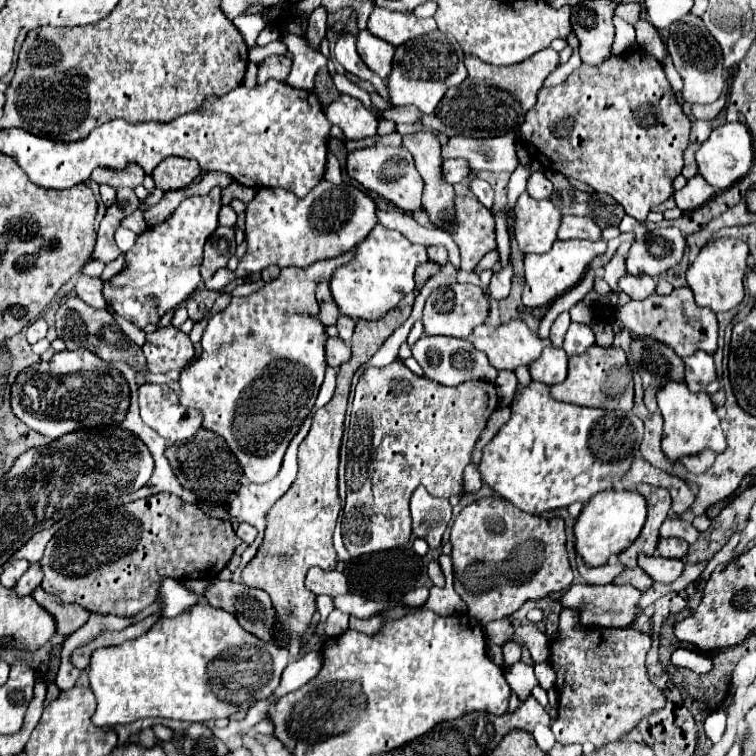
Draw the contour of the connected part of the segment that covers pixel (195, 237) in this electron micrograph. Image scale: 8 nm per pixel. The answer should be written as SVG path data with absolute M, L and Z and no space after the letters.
M213 187L203 197L193 195L181 201L169 219L149 227L137 237L135 245L125 253L127 267L103 283L105 301L135 327L143 329L149 323L157 323L169 309L177 307L199 287L203 245L219 225L221 191L221 187Z

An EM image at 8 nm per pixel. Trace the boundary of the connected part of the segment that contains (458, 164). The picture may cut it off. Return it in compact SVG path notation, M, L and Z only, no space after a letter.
M445 159L443 161L443 175L449 183L459 183L471 175L469 161L465 159Z

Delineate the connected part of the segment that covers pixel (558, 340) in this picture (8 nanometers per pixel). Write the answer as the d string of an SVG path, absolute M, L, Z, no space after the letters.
M561 313L561 315L555 319L555 323L553 323L553 327L551 327L551 335L549 335L549 339L551 339L551 343L553 343L555 347L561 347L567 327L569 327L569 313Z

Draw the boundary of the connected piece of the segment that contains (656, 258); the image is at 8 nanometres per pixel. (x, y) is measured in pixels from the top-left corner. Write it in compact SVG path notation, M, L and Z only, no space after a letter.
M659 227L631 245L631 251L627 255L627 271L631 275L645 273L659 277L681 261L683 251L683 233L679 233L675 227Z

